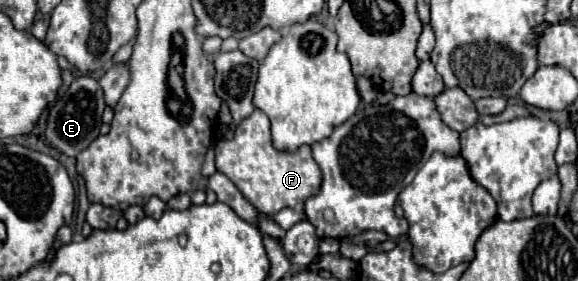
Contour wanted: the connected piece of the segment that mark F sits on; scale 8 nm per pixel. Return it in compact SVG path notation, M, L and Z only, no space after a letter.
M254 110L250 118L242 120L232 140L216 144L216 168L226 174L244 198L266 216L274 216L282 208L294 208L310 196L320 192L322 172L312 158L310 146L300 146L296 152L278 152L270 138L270 120L264 112Z

